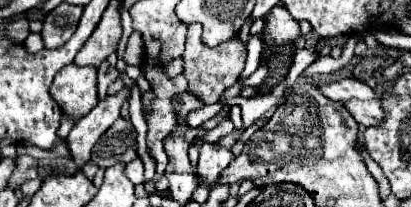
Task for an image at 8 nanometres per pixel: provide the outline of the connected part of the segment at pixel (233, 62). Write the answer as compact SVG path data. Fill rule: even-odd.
M190 25L186 35L186 51L181 56L184 61L183 75L188 79L188 93L198 97L202 103L218 103L220 93L238 81L246 65L246 55L246 43L240 35L234 35L216 47L208 47L202 41L202 25Z

